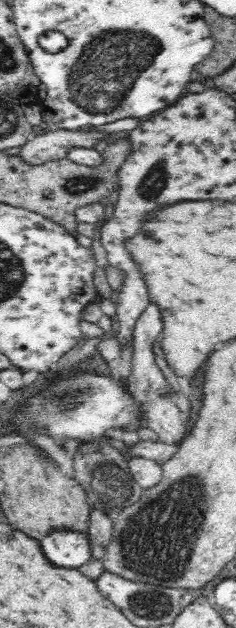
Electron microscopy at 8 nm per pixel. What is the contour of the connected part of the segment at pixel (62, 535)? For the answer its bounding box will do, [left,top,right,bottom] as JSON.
[40,530,91,568]

